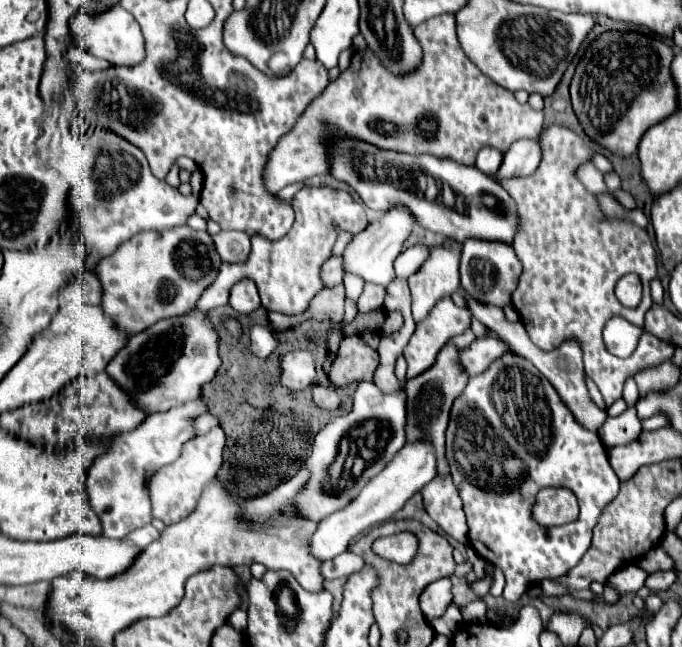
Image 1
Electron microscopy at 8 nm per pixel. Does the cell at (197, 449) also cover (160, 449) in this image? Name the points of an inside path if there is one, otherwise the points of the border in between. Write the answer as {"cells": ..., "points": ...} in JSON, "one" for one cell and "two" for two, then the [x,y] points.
{"cells":"two","points":[[153,519],[148,484],[160,468],[173,464],[181,456],[184,444],[192,441],[192,438],[195,438],[197,435]]}

